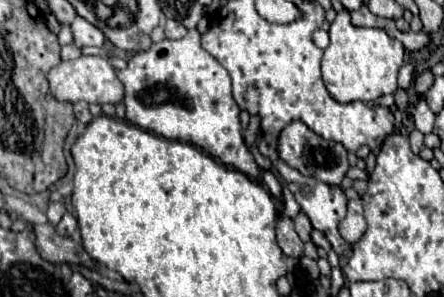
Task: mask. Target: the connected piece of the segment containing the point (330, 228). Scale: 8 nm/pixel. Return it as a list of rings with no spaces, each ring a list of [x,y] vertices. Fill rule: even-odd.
[[[279,167],[277,171],[279,171],[281,179],[287,183],[289,191],[295,195],[297,203],[301,205],[301,211],[311,219],[313,229],[325,233],[325,237],[327,237],[329,243],[333,245],[333,251],[335,251],[337,255],[343,255],[343,251],[347,249],[347,243],[343,241],[343,237],[341,237],[339,231],[337,231],[339,221],[341,221],[341,219],[345,217],[345,213],[347,213],[347,197],[345,197],[345,193],[343,193],[343,189],[341,189],[341,187],[327,185],[327,183],[323,183],[323,181],[317,181],[315,177],[301,175],[299,171],[295,171],[295,169],[291,169],[291,167]]]

